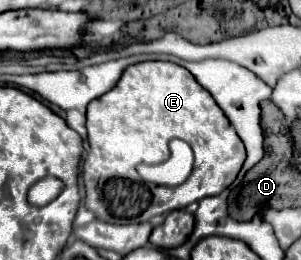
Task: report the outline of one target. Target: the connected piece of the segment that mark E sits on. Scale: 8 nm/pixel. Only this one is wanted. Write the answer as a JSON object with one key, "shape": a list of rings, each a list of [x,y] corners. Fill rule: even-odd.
{"shape":[[[140,62],[140,64],[128,66],[122,72],[118,84],[110,92],[102,94],[100,98],[88,104],[86,118],[88,118],[86,130],[88,130],[90,150],[82,164],[82,170],[84,170],[82,178],[86,188],[84,206],[92,210],[96,218],[102,222],[110,222],[110,224],[148,222],[152,216],[186,208],[188,204],[198,202],[206,196],[216,196],[234,182],[236,174],[240,172],[246,160],[246,150],[242,140],[238,138],[236,130],[232,128],[224,112],[214,102],[214,98],[194,80],[194,76],[186,68],[174,62]],[[172,138],[186,140],[194,152],[194,170],[188,176],[188,180],[174,188],[164,188],[164,186],[156,186],[140,180],[134,166],[158,164],[166,160],[170,154],[168,142]]]}

